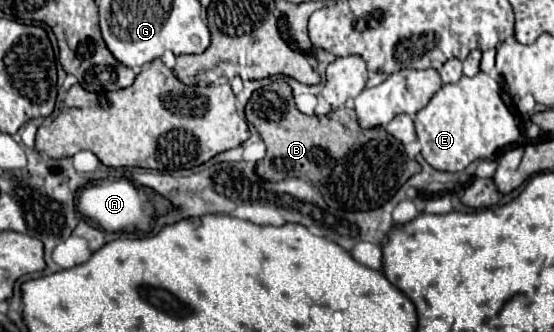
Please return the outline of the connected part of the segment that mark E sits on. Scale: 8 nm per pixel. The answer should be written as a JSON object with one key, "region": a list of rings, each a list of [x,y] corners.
{"region":[[[479,72],[473,78],[463,76],[455,84],[445,84],[415,116],[417,140],[425,162],[435,170],[461,172],[473,160],[495,158],[499,150],[519,144],[521,130],[499,92],[499,82],[485,72]]]}

